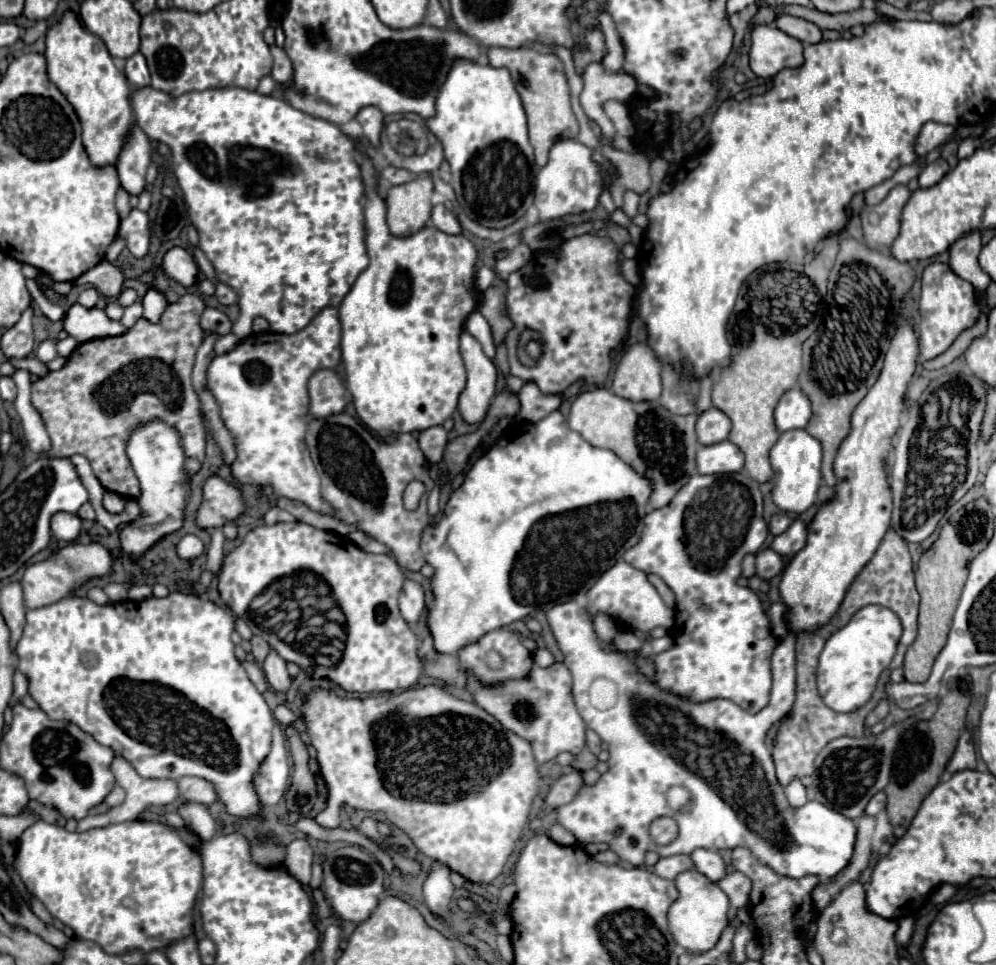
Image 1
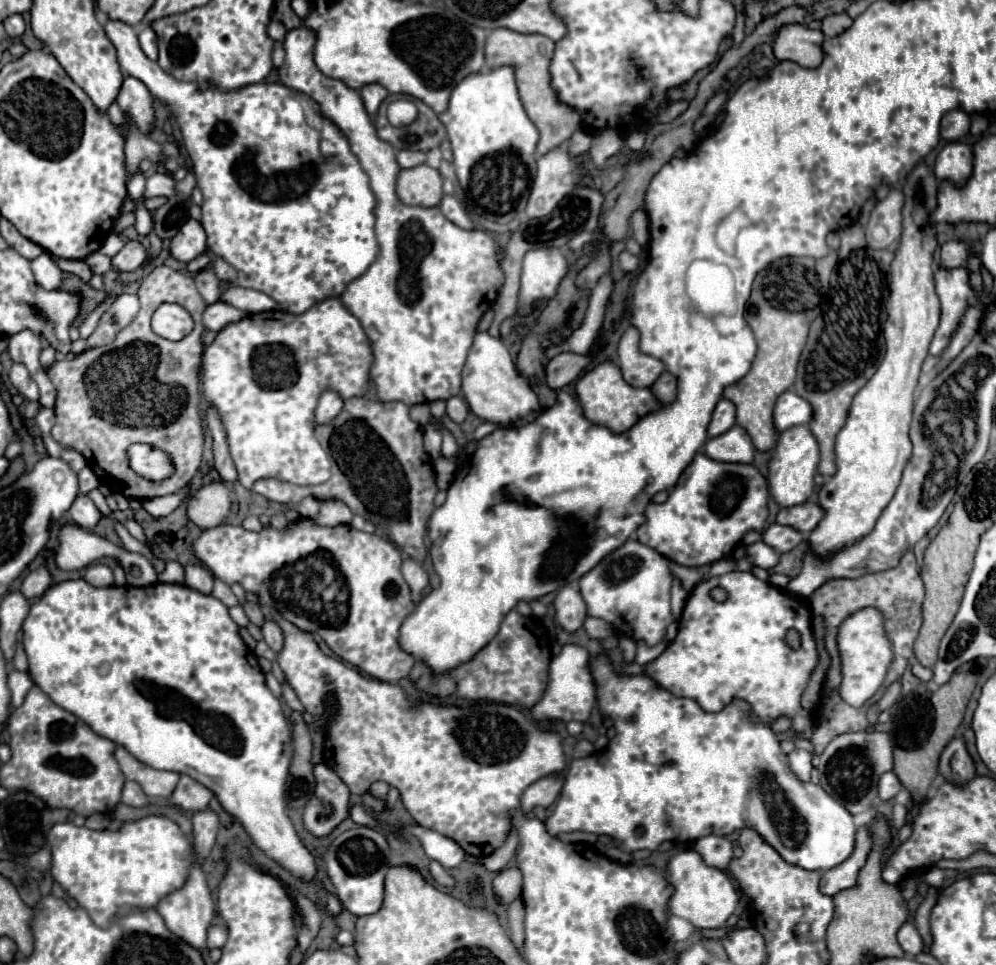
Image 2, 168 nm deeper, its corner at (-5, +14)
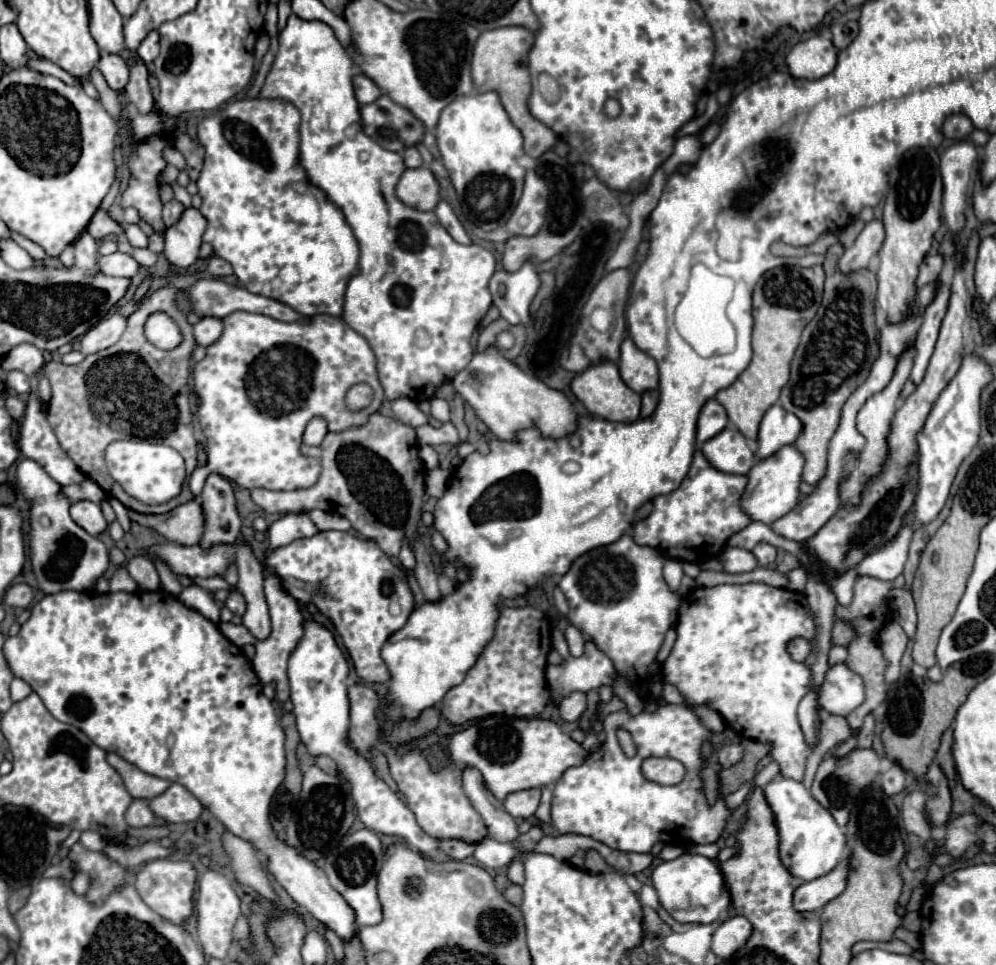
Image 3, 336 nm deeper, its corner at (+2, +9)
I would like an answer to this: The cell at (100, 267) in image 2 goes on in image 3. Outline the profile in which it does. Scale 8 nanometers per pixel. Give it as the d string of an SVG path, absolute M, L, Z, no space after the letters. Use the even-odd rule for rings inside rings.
M118 251L108 257L100 257L98 267L104 275L114 275L114 277L132 277L138 273L138 263L132 257Z

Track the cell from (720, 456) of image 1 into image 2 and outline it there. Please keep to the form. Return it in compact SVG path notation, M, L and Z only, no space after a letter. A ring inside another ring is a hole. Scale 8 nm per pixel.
M733 426L721 436L705 442L705 454L717 462L753 462L755 446L741 426Z

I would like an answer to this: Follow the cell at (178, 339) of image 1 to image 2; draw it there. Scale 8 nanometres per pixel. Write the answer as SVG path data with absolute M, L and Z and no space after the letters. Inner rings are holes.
M155 266L153 272L143 280L139 288L139 302L141 310L137 318L117 334L113 344L101 346L101 348L91 348L81 352L75 360L57 360L49 368L49 378L57 388L57 402L55 402L55 416L57 422L51 430L51 436L55 442L61 446L69 446L77 450L87 464L91 464L91 470L99 478L103 486L107 486L111 492L121 492L125 498L133 500L151 500L159 496L173 494L181 490L185 484L191 482L195 476L199 464L201 464L201 454L203 454L203 424L201 424L201 414L199 414L199 370L201 370L201 356L203 356L203 324L201 324L201 314L205 310L205 302L201 294L195 288L195 282L189 274L181 274L169 266ZM161 302L175 302L189 310L189 314L195 320L195 328L189 336L185 336L181 342L171 342L161 336L157 336L151 330L151 316L153 312L161 306ZM91 368L91 392L93 400L87 392L85 376L89 376ZM135 442L147 442L153 446L163 448L173 456L175 464L175 474L163 482L149 482L135 474L129 468L125 448Z

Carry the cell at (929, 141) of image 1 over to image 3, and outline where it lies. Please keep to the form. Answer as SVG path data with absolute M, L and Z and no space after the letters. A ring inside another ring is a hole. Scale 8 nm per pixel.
M950 115L946 121L944 121L944 127L942 127L942 133L946 139L954 139L954 141L962 141L966 139L970 133L972 133L972 123L966 115Z

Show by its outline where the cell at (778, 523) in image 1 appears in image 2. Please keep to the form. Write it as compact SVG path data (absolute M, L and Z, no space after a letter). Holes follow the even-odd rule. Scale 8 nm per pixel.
M803 502L803 506L791 506L791 508L779 510L777 522L795 528L801 534L811 534L823 516L825 516L825 512L819 504Z

